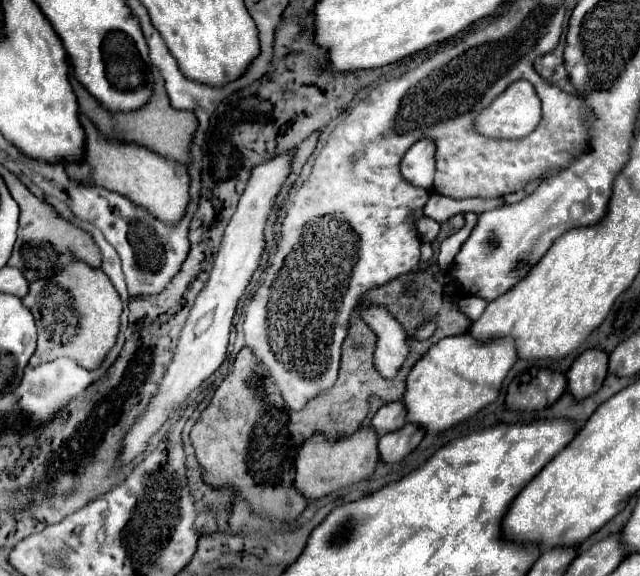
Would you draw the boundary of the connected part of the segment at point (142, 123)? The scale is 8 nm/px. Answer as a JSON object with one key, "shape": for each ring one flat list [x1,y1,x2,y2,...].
{"shape":[[153,67,151,69,155,83,153,83,153,97,149,99,149,105,143,105,141,109,135,109,133,113,109,113,109,109,105,109,97,99,93,99,93,95,73,77,73,69,69,71,69,81,73,85,73,91,77,95,77,103,79,103,79,111,83,115,87,115,101,133,107,135,117,135,125,141,135,141,139,145,145,145,147,149,153,149,157,153,163,153,167,159,173,161,181,161,181,163,189,163,189,145,191,145,191,137,197,129,197,117,193,111,187,109,173,109,169,105,169,97,165,93,163,87,163,77,159,75,159,71]]}

